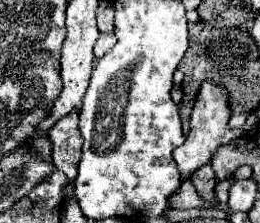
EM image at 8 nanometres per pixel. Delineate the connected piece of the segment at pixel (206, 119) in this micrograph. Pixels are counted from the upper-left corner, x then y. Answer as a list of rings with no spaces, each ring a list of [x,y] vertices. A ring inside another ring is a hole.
[[[204,82],[202,90],[196,96],[196,104],[194,104],[192,118],[190,118],[190,132],[186,136],[186,142],[180,148],[176,148],[174,154],[172,154],[174,160],[176,160],[176,166],[180,170],[182,180],[192,178],[194,170],[202,168],[204,164],[210,164],[210,158],[212,158],[212,154],[216,152],[218,146],[228,144],[228,142],[232,142],[234,138],[240,136],[236,130],[228,128],[228,118],[230,118],[230,110],[228,110],[228,94],[226,94],[226,90],[222,90],[216,84]]]

